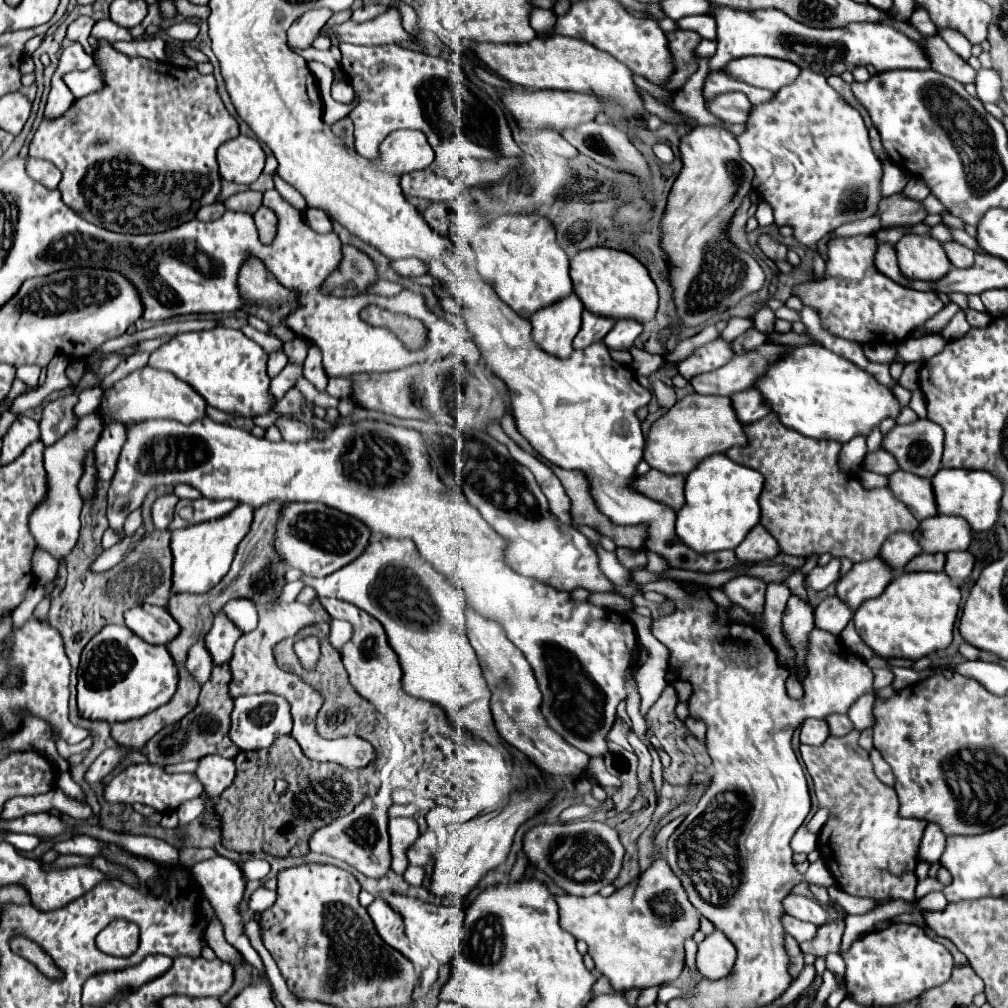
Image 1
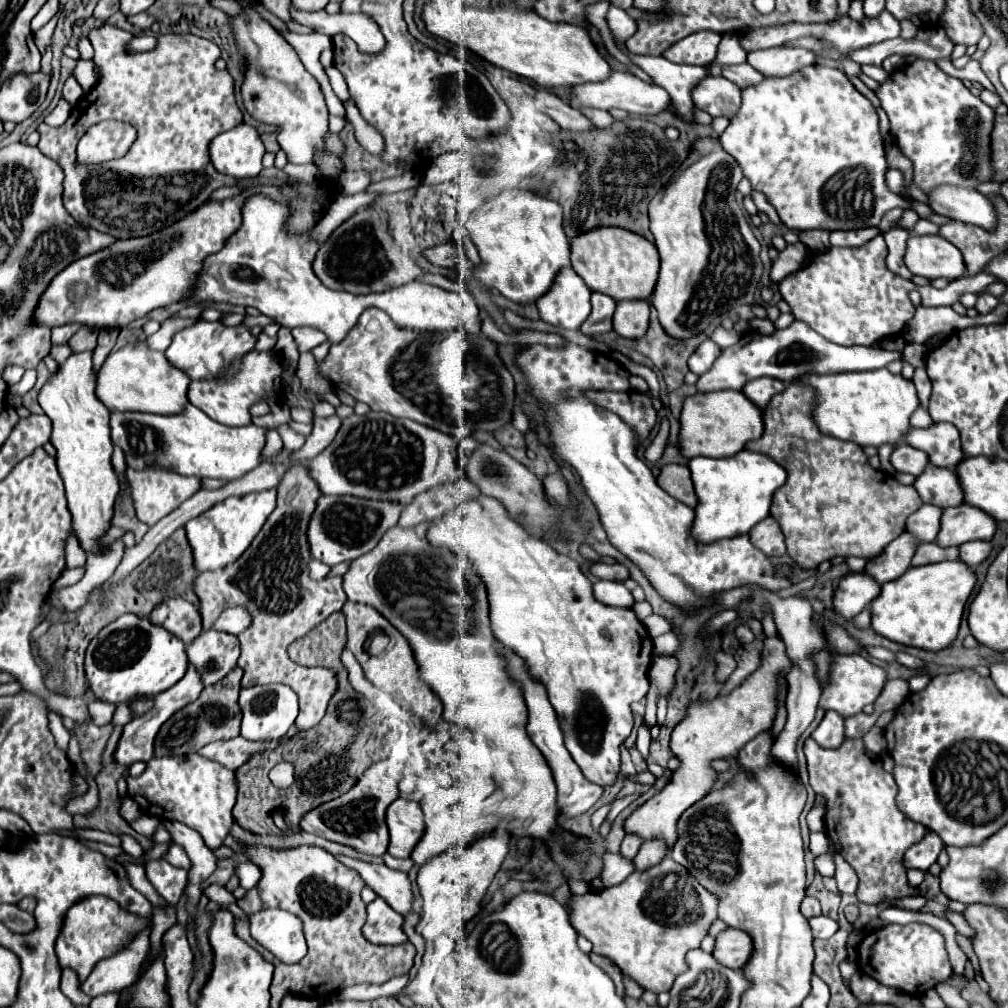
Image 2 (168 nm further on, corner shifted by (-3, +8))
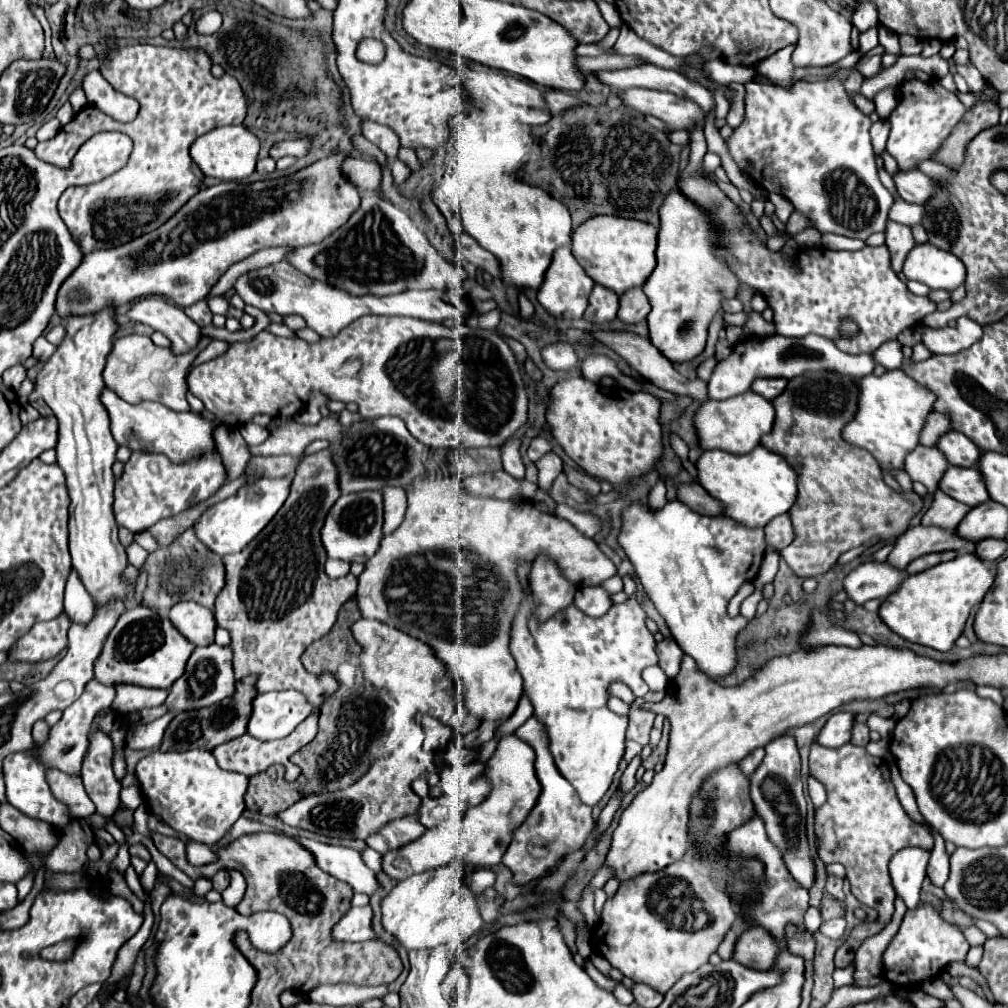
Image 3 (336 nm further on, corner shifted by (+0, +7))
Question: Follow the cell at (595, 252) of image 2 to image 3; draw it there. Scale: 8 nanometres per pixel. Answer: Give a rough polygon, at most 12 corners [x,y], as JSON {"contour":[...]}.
{"contour":[[597,215],[573,235],[573,257],[621,295],[655,269],[657,229]]}

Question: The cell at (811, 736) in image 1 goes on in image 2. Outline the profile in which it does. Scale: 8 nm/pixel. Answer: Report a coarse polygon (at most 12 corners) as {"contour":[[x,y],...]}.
{"contour":[[828,710],[812,738],[824,748],[838,748],[844,718]]}

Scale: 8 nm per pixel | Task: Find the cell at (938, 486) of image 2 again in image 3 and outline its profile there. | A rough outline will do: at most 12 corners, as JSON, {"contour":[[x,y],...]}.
{"contour":[[949,467],[939,489],[969,507],[989,499],[975,467]]}

